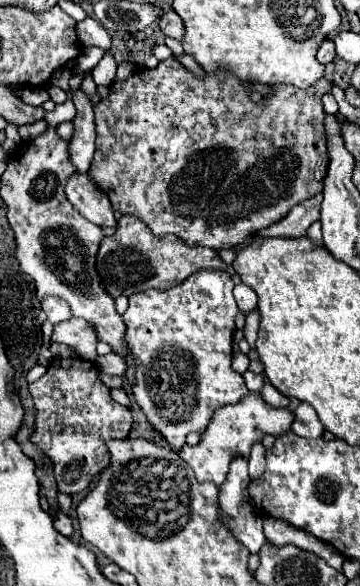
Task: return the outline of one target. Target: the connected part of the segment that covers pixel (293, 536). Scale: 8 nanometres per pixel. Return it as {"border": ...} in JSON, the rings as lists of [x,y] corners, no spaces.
{"border":[[[263,518],[263,532],[265,532],[265,538],[275,544],[275,546],[285,546],[285,544],[295,544],[297,548],[301,550],[307,550],[307,552],[313,552],[317,554],[319,558],[323,558],[327,564],[331,564],[333,568],[341,570],[341,564],[343,564],[343,556],[339,556],[339,552],[335,552],[331,548],[331,544],[325,544],[321,542],[319,538],[303,532],[303,530],[297,530],[295,526],[287,524],[285,520],[275,520],[275,518]]]}

